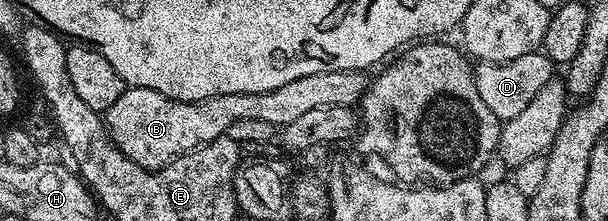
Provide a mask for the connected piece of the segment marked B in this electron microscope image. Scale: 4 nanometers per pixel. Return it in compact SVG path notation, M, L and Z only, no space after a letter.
M363 70L318 72L314 76L302 76L302 80L290 80L290 84L274 88L274 92L214 96L201 102L179 102L150 88L128 86L106 111L106 129L112 145L143 170L155 172L169 166L178 156L191 154L207 142L225 137L234 120L266 120L266 124L282 128L314 108L355 107L364 97L369 81L369 75Z

